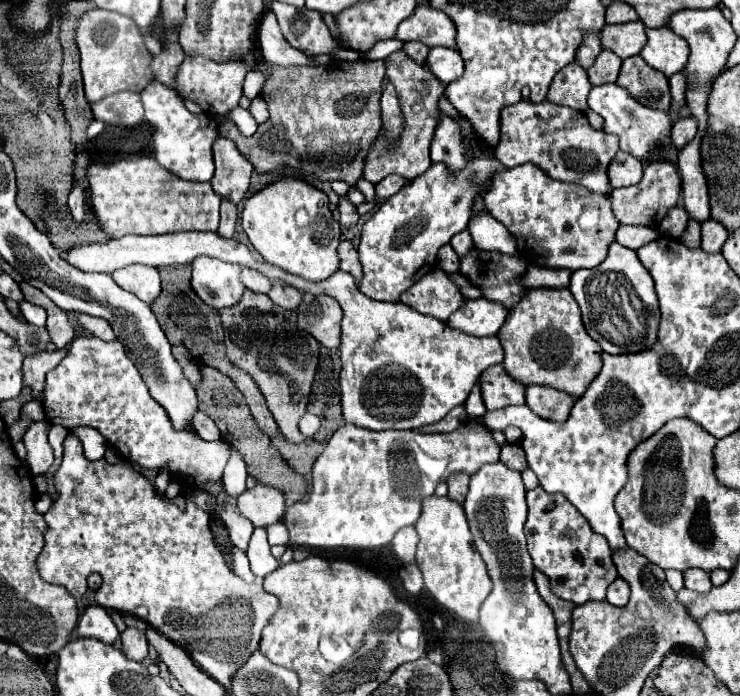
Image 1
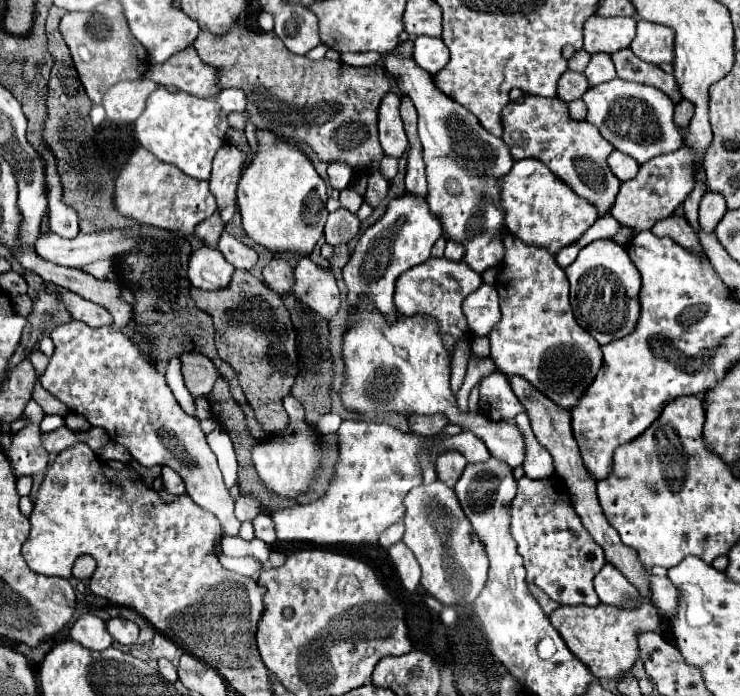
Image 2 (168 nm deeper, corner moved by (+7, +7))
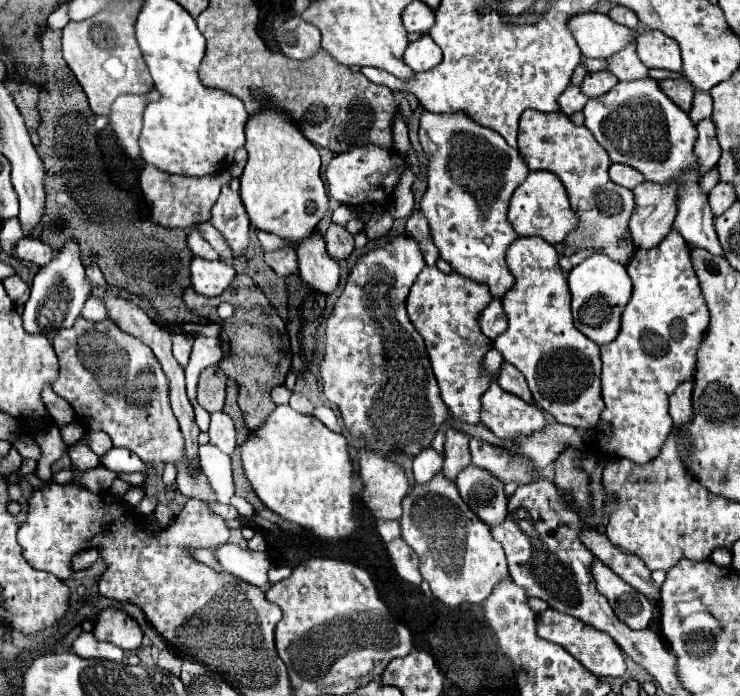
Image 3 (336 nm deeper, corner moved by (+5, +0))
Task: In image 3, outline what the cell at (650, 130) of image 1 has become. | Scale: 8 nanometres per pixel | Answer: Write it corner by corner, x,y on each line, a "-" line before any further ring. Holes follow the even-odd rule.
641,78
633,82
617,82
607,94
589,100
583,112
585,126
607,150
611,162
627,164
639,170
649,182
675,182
679,186
677,218
673,222
673,228
687,240
687,244
703,248
715,256
723,256
723,248
713,226
715,216
709,206
707,192
701,190
699,164
693,152
697,140
695,122
665,96
657,80

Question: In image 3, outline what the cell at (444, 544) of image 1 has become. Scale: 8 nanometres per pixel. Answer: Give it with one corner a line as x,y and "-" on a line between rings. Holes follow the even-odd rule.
437,472
425,484
417,484
417,482
413,484
411,492
403,498
403,516
399,522
401,522
401,538
417,552
421,560
423,580
429,582
431,592
447,606
459,606
465,602
481,604
493,592
495,584
503,582
509,576
509,568
501,544
491,536
487,524
483,524
483,520
479,520
479,516
471,512
471,508
459,496
455,482
447,480
443,472

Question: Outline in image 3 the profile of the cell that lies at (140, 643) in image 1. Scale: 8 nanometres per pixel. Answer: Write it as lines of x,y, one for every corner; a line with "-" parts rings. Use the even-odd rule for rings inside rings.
103,608
97,614
93,636
103,642
117,644
119,648
133,652
141,646
143,632
139,624
119,608

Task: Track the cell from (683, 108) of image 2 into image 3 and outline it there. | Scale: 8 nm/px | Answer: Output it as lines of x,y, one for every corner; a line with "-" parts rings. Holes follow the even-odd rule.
697,90
695,92
695,100
693,100
693,108
689,112
689,118
697,124
699,120
709,118
711,112
713,112
713,100
711,100
711,96
707,92
699,92

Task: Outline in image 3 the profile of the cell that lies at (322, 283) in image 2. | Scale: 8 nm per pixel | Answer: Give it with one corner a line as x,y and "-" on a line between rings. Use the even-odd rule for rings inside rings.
315,232
299,242
299,274
315,290
331,294
339,284
339,264
327,254
325,240

